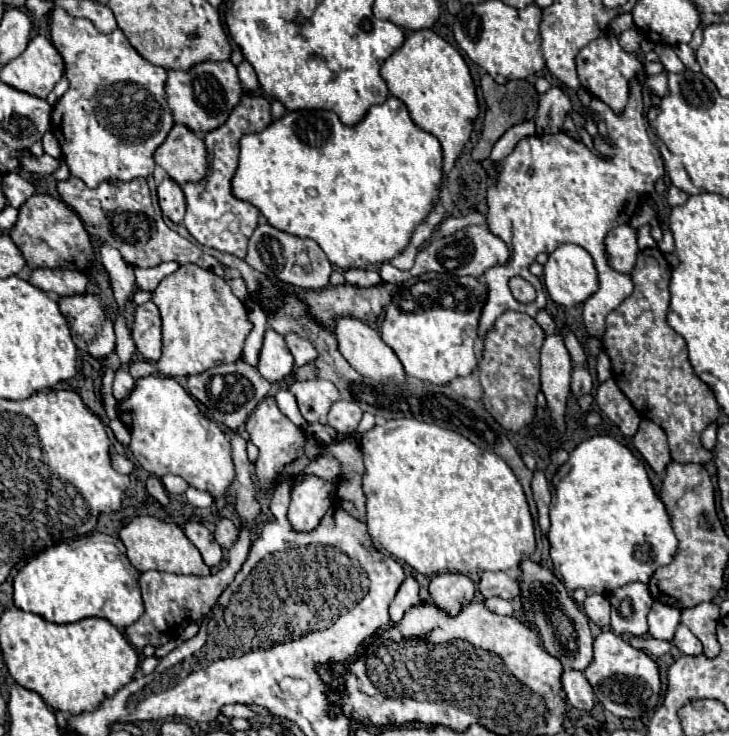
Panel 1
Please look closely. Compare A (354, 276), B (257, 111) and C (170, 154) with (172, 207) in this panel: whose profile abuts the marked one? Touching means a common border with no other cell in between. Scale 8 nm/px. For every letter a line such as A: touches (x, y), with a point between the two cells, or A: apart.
A: apart
B: touches (185, 202)
C: touches (174, 179)

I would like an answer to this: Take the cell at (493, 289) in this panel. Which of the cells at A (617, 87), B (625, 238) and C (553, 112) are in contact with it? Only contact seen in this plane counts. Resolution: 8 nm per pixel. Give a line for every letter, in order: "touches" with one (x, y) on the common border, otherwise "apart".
A: touches (625, 99)
B: touches (606, 252)
C: touches (548, 133)

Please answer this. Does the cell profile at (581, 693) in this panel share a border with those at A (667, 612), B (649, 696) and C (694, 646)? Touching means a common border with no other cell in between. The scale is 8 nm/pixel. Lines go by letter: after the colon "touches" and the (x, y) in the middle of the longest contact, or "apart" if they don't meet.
A: apart
B: touches (589, 684)
C: apart

